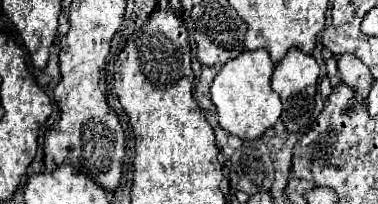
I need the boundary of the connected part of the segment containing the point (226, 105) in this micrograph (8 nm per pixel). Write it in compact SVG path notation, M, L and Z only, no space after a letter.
M264 49L244 51L240 57L228 61L218 71L210 87L210 97L212 97L212 103L216 105L218 123L224 131L240 139L256 139L256 137L262 137L266 129L270 129L278 121L282 113L282 101L280 101L280 95L270 87L272 71L274 71L274 63L268 51Z

